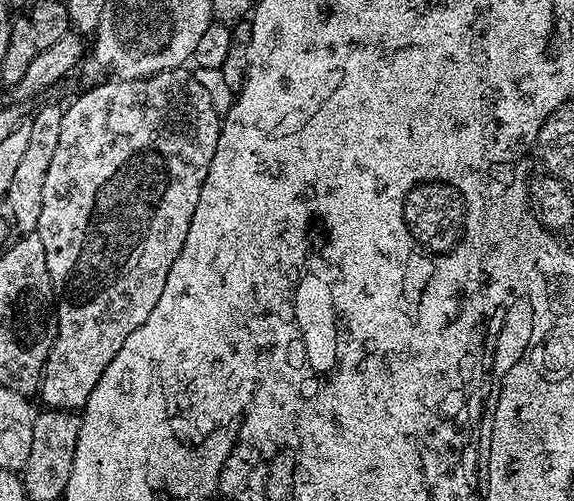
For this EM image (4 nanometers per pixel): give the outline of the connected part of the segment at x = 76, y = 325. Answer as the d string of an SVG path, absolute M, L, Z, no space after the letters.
M185 69L160 71L145 79L117 79L109 81L113 83L101 83L98 87L83 92L69 108L66 106L61 112L63 125L59 132L59 145L55 145L55 157L51 157L51 166L43 180L43 207L39 209L35 232L39 241L43 241L43 253L47 255L47 273L51 277L57 313L57 336L45 362L45 372L41 374L39 388L39 399L45 402L42 404L46 408L71 412L84 408L95 385L99 385L99 377L103 377L115 353L123 349L123 341L127 341L127 337L131 337L131 333L135 333L135 329L147 321L151 309L155 309L155 301L159 301L163 285L167 285L167 273L171 273L171 265L175 257L179 257L183 241L187 241L187 229L191 225L195 205L199 205L199 193L203 189L211 157L215 157L215 145L219 145L222 120L219 111L217 115L217 107L213 104L208 89L187 72Z

